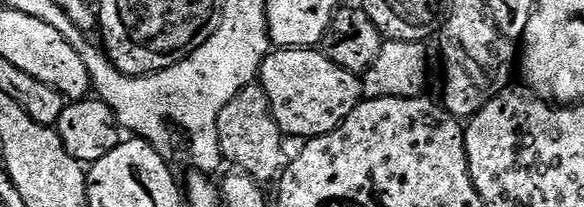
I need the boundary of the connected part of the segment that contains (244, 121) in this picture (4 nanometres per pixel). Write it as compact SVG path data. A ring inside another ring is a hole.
M253 82L243 88L218 114L218 142L220 154L225 161L233 160L235 167L261 182L275 181L286 164L284 156L285 137L270 110L259 83Z

